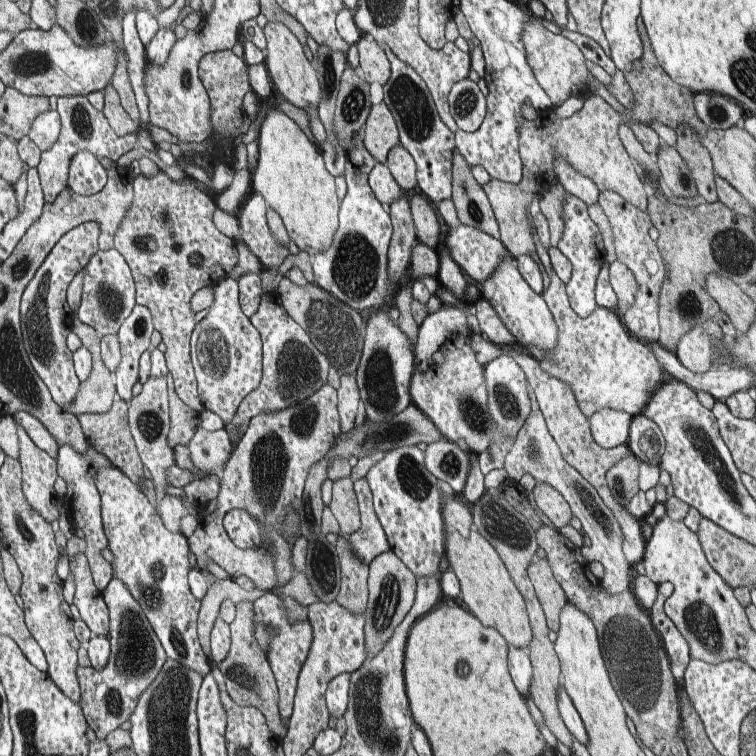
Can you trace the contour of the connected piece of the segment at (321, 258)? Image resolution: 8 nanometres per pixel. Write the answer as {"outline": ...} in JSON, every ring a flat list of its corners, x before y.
{"outline":[[363,135,354,136,354,148,347,153,347,157,344,170,347,193,340,204,340,230,336,232,335,239,326,252,318,252,312,257,312,268,317,286,366,314,368,310,377,310,382,306,386,298,392,295,394,288,399,286,394,284,394,280,390,284,386,258,392,236,392,222,371,189,370,176,377,162,363,143]]}

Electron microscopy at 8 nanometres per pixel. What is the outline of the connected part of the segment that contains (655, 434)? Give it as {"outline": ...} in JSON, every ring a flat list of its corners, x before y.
{"outline":[[642,413,631,420,630,438,626,445,636,458,652,466,659,466,665,451,662,431]]}

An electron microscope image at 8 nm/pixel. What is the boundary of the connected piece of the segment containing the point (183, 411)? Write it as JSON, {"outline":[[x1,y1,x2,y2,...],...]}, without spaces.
{"outline":[[172,382,168,384,168,396,171,420,170,432,167,436,168,446,170,448,174,448,178,444,188,446,190,439,196,434,196,430,202,426,202,420,199,418,200,413,192,410,190,406,186,406,180,400]]}

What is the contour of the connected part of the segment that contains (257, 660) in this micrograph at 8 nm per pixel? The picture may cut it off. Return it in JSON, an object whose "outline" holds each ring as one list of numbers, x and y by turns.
{"outline":[[250,602,236,604,236,618,229,624,231,630,231,645,226,658,219,664,224,676,228,694,238,706,256,707,265,716,267,725,281,740,286,736,287,724,282,720,279,710,279,690,275,676,267,660,267,654,262,652,254,638,254,607]]}

